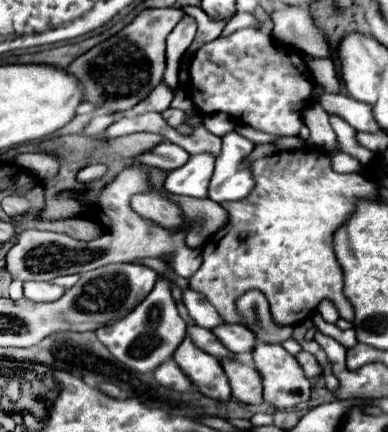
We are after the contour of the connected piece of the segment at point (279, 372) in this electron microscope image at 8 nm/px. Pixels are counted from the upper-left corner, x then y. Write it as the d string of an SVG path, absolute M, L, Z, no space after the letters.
M256 343L252 359L262 375L264 401L274 407L292 407L310 399L310 381L282 345Z

